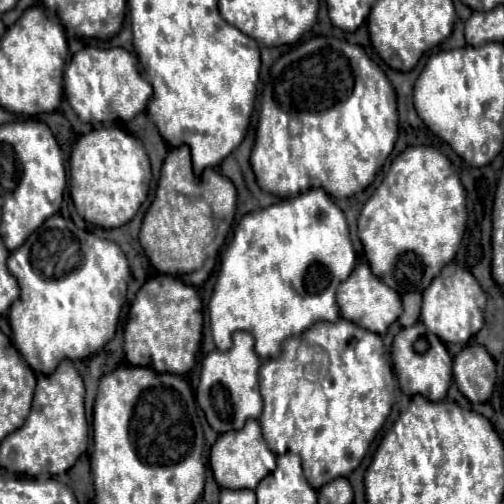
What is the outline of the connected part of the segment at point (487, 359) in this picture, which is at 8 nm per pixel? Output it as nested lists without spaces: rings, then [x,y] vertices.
[[[468,345],[454,357],[454,381],[472,403],[486,403],[492,397],[496,365],[482,345]]]

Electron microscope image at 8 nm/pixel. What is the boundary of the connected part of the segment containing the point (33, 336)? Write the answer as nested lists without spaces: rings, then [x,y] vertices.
[[[54,215],[46,221],[46,225],[34,231],[20,249],[10,253],[8,269],[20,285],[20,297],[10,307],[10,327],[14,335],[14,345],[36,373],[54,371],[54,367],[58,367],[62,359],[86,359],[100,351],[114,337],[118,315],[126,301],[126,287],[130,277],[128,259],[114,241],[100,239],[94,233],[78,229],[72,219]]]

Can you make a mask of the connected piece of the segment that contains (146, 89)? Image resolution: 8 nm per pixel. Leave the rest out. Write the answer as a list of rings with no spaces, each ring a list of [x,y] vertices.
[[[122,47],[78,51],[64,71],[64,95],[84,123],[130,121],[142,113],[152,97],[150,83],[142,77],[138,57]]]

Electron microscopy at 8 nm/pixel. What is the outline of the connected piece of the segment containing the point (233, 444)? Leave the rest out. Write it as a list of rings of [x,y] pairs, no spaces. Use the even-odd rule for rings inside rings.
[[[248,419],[240,431],[228,431],[218,437],[218,441],[212,445],[210,467],[212,467],[214,479],[220,487],[250,487],[250,489],[254,489],[266,475],[270,475],[270,471],[274,471],[276,455],[266,447],[266,441],[262,439],[262,429],[260,429],[258,421]]]

